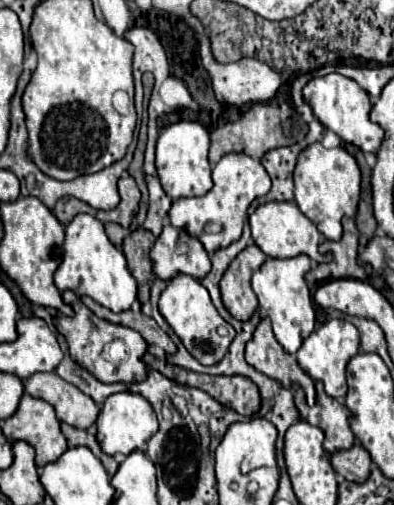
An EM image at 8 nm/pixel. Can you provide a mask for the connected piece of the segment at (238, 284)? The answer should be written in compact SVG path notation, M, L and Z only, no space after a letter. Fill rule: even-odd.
M251 244L241 254L237 254L237 258L229 264L229 270L223 274L219 282L221 298L233 318L245 322L257 310L257 296L251 288L251 274L259 270L265 260L267 254Z

